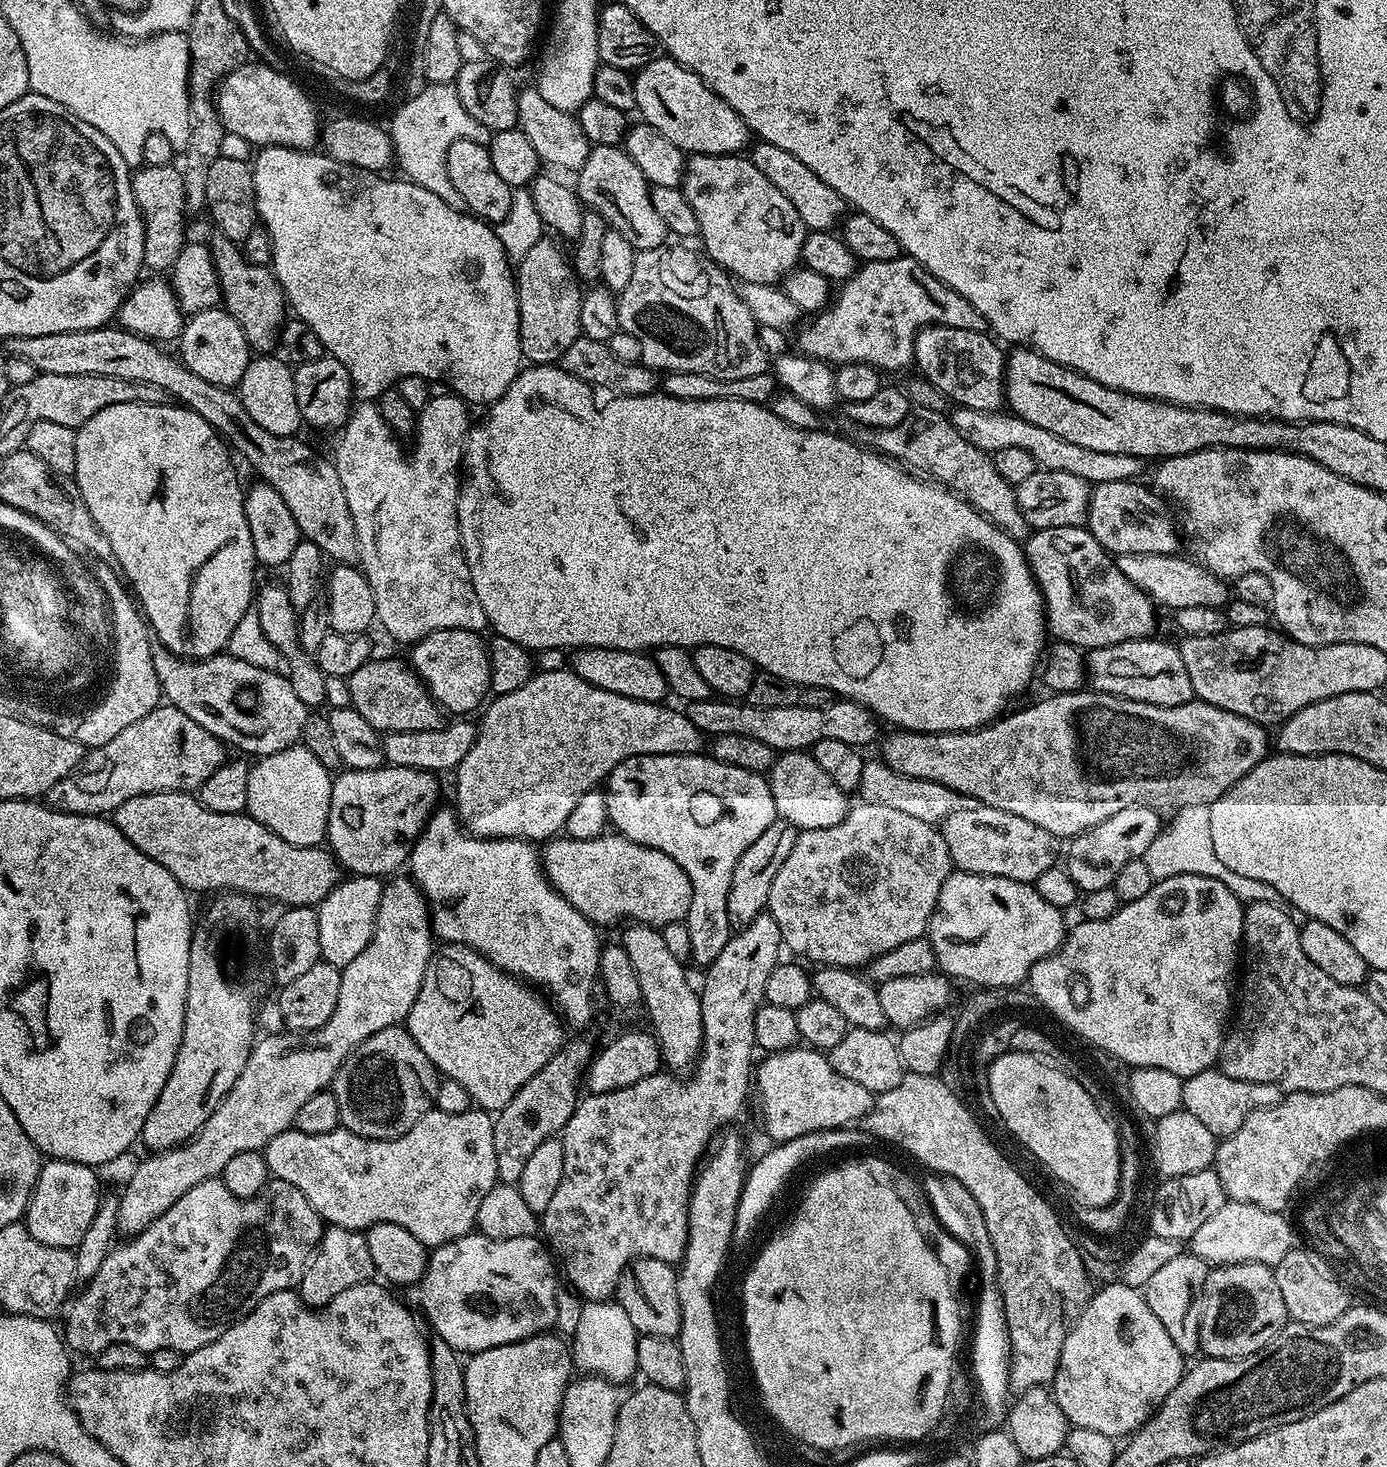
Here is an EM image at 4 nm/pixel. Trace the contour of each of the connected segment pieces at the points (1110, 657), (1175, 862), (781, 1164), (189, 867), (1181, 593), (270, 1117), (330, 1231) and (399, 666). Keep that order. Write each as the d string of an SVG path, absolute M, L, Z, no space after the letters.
M1156 639L1127 640L1114 646L1091 649L1086 656L1086 680L1091 691L1130 698L1134 702L1150 702L1154 706L1180 706L1193 700L1190 673L1186 670L1186 662L1182 662L1179 647L1175 643L1167 644L1164 640Z
M1186 806L1175 813L1172 822L1161 827L1158 838L1150 842L1150 850L1146 850L1144 861L1150 870L1153 881L1174 878L1178 874L1202 874L1206 878L1214 878L1225 884L1245 905L1254 902L1277 903L1280 900L1278 890L1274 886L1266 886L1266 882L1254 882L1254 878L1242 878L1242 874L1234 874L1230 866L1226 866L1218 858L1214 850L1214 838L1210 838L1210 807Z
M845 1126L843 1128L828 1129L826 1131L808 1132L798 1138L790 1139L775 1145L774 1149L762 1155L749 1167L745 1175L742 1194L739 1196L738 1210L735 1214L735 1228L732 1231L733 1245L735 1247L746 1245L752 1238L754 1230L761 1225L763 1217L758 1215L758 1200L768 1200L770 1184L783 1184L786 1186L792 1174L814 1154L826 1154L842 1148L864 1148L871 1143L874 1137L863 1128Z
M151 792L126 798L126 802L116 808L114 822L146 858L154 858L158 866L166 866L189 894L228 888L224 890L235 890L249 898L261 896L264 900L277 900L280 906L310 908L320 905L342 879L342 869L327 847L291 845L244 812L214 814L214 810L203 808L192 792Z
M1126 554L1115 557L1114 563L1122 574L1126 574L1130 582L1134 582L1146 595L1151 596L1161 609L1175 610L1186 606L1210 606L1223 609L1230 599L1229 585L1187 555L1186 557L1180 555Z
M404 874L389 879L382 890L382 902L378 902L374 934L366 950L362 950L362 954L358 954L358 958L354 958L354 962L347 964L340 973L338 1004L334 1014L330 1014L330 1022L326 1022L326 1026L313 1032L280 1030L277 1036L268 1036L265 1040L257 1039L253 1043L250 1058L246 1058L246 1066L242 1066L238 1082L234 1082L226 1098L222 1098L218 1110L210 1114L204 1129L187 1144L153 1151L133 1170L132 1177L124 1184L124 1193L120 1192L118 1196L119 1231L128 1238L136 1236L142 1230L146 1230L150 1222L166 1214L166 1210L170 1210L170 1206L174 1206L174 1202L178 1202L178 1198L186 1194L186 1190L198 1186L198 1182L203 1180L217 1179L223 1173L226 1162L230 1162L230 1158L247 1152L260 1152L278 1134L289 1131L296 1123L299 1108L311 1096L325 1091L331 1085L344 1059L359 1044L366 1042L370 1034L378 1034L378 1030L394 1028L407 1021L414 1006L414 998L418 998L426 966L434 955L432 944L434 945L434 933L428 901L425 900L416 881Z
M325 1227L320 1235L320 1244L308 1268L302 1274L298 1285L298 1295L309 1308L321 1309L329 1304L342 1290L350 1290L350 1286L369 1283L376 1276L374 1258L370 1258L370 1246L366 1246L364 1232L354 1228Z
M368 660L354 674L347 676L350 686L351 708L377 733L405 732L406 730L438 730L446 723L445 713L436 699L428 693L428 687L407 663L400 660Z

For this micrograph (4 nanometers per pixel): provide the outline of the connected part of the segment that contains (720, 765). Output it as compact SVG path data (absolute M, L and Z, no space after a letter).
M697 754L695 756L635 756L634 758L623 760L608 775L602 791L606 798L609 825L619 835L624 836L630 842L638 842L642 846L650 846L654 850L662 850L662 854L670 854L670 858L674 858L674 862L678 862L678 866L682 866L682 870L686 870L686 878L690 878L690 886L692 887L690 910L686 917L692 946L691 963L693 965L701 964L701 966L712 964L714 958L718 958L718 954L722 954L722 946L726 946L726 942L734 934L734 926L730 922L728 911L726 910L726 898L730 898L730 878L734 878L734 866L738 866L738 858L742 858L742 854L746 854L748 847L754 846L755 840L762 835L762 830L766 830L766 826L770 826L778 818L776 807L774 806L774 794L770 790L767 779L759 772L738 770L738 766L730 766L726 762L718 762L711 754Z

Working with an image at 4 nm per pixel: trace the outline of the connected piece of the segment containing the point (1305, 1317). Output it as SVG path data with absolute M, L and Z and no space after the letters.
M1292 1247L1286 1258L1274 1266L1274 1271L1282 1302L1286 1302L1289 1321L1317 1328L1337 1320L1350 1306L1349 1293L1334 1274L1332 1277L1327 1262L1308 1248Z

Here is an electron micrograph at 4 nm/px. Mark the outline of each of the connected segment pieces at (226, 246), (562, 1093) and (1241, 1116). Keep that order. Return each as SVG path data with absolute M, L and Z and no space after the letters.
M213 231L211 235L206 243L218 274L224 311L232 315L238 326L242 326L242 334L246 334L246 342L253 353L271 353L277 347L280 329L286 319L284 291L276 281L276 275L269 265L248 263L237 241L226 238L218 231Z
M569 1039L506 1102L506 1106L495 1113L492 1129L494 1130L494 1158L496 1159L496 1179L502 1184L516 1184L522 1178L522 1170L526 1167L526 1161L542 1142L559 1137L564 1131L566 1122L570 1122L570 1114L574 1114L578 1103L576 1091L582 1088L582 1081L585 1079L588 1066L594 1057L594 1047L588 1040Z
M1209 1070L1184 1080L1182 1108L1183 1111L1194 1114L1198 1122L1203 1122L1206 1130L1213 1132L1217 1138L1223 1138L1234 1134L1234 1130L1238 1130L1238 1126L1242 1126L1242 1122L1246 1122L1246 1118L1254 1114L1254 1110L1274 1106L1285 1094L1283 1088L1270 1082L1242 1082L1218 1070Z

